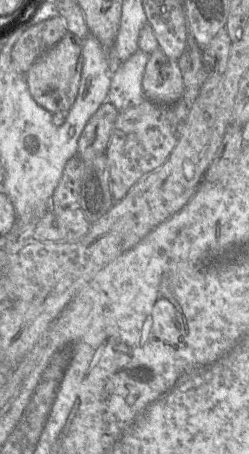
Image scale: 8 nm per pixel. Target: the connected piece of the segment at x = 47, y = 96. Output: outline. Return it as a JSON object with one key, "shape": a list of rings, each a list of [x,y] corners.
{"shape":[[[67,32],[62,39],[41,54],[25,74],[35,102],[50,113],[68,112],[78,94],[82,72],[82,40]]]}

